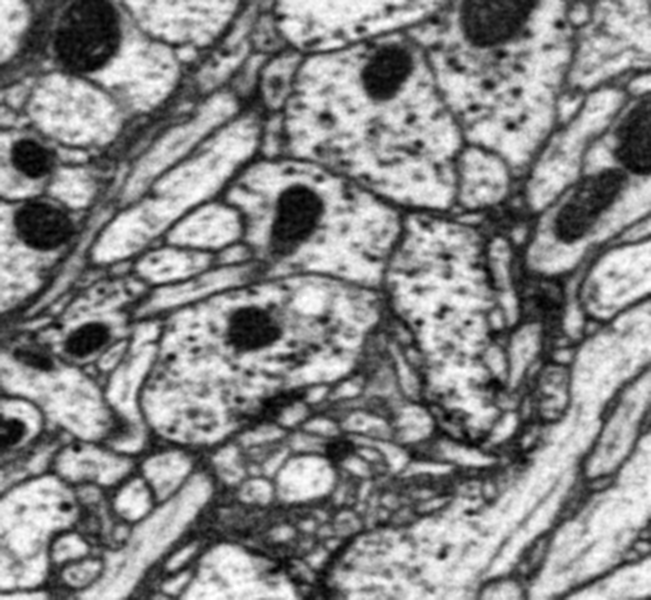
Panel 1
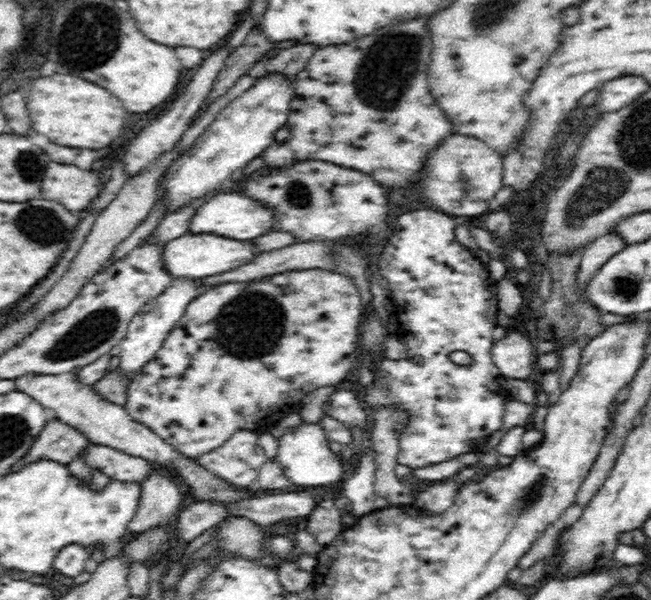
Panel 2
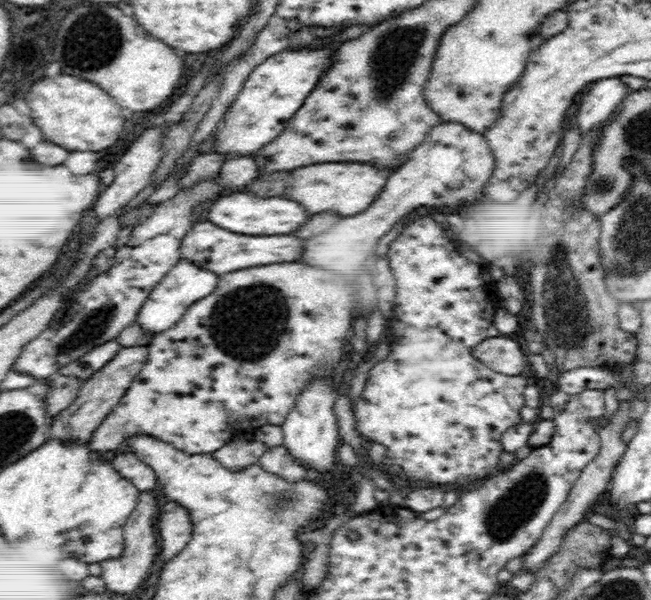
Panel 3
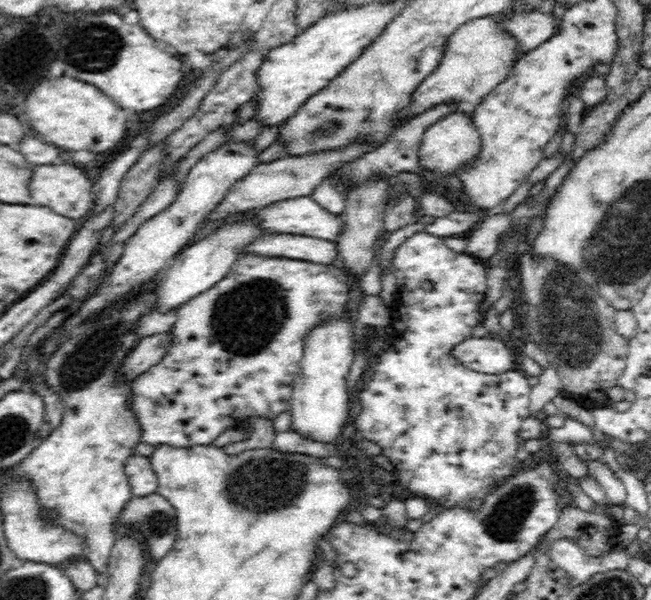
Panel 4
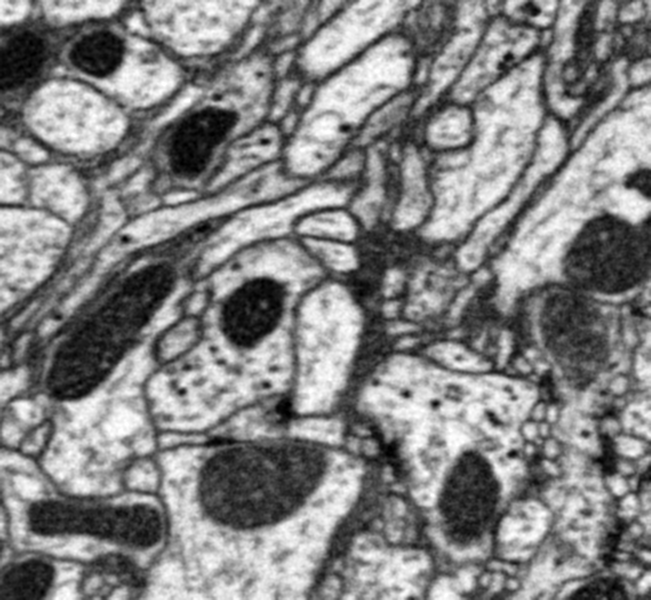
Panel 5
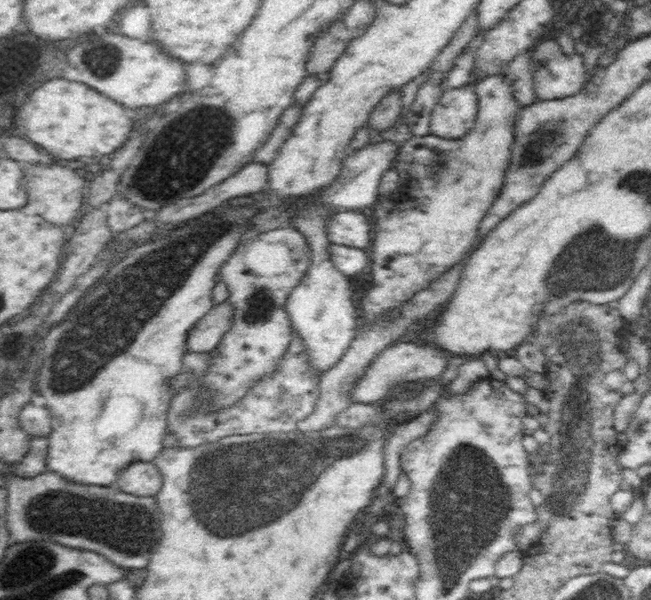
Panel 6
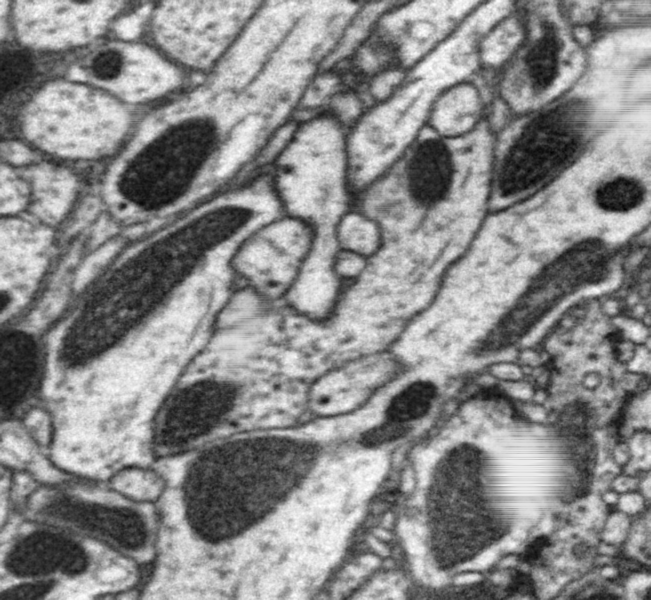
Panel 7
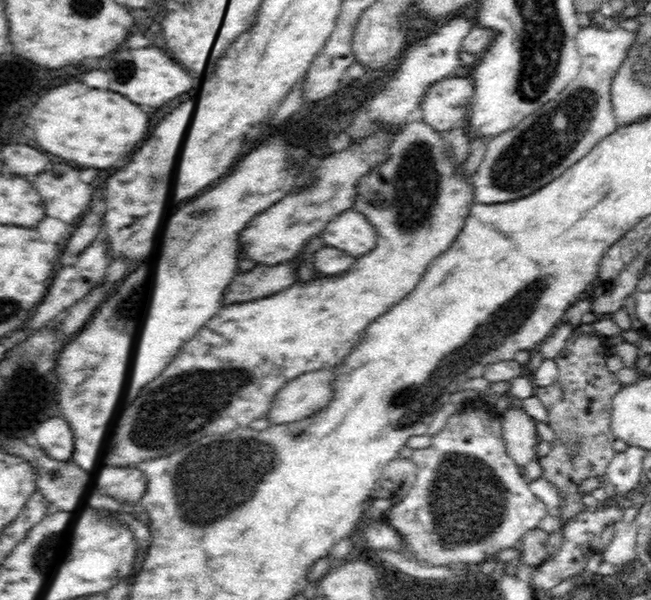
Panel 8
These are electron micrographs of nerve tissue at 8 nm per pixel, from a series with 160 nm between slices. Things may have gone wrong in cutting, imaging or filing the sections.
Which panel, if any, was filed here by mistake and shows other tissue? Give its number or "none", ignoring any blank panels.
none

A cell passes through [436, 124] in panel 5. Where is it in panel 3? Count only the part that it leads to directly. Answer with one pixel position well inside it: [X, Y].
[449, 170]

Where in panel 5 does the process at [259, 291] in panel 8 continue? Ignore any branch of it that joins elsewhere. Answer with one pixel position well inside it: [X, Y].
[181, 338]

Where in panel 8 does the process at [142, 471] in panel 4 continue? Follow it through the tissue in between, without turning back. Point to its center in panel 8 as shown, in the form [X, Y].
[127, 484]

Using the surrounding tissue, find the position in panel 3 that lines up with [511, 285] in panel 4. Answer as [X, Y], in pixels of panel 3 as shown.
[511, 285]

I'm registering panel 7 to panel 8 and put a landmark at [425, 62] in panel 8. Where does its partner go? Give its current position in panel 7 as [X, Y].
[436, 66]

